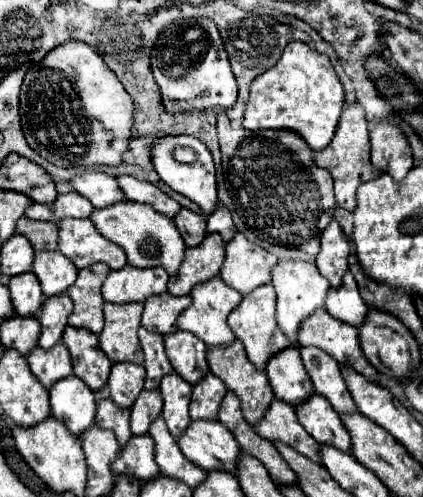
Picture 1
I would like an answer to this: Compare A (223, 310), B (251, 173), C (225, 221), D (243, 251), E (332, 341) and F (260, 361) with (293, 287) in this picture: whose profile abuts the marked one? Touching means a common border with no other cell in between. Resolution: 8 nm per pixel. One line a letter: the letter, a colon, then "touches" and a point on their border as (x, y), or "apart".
A: apart
B: touches (296, 258)
C: apart
D: touches (272, 270)
E: touches (300, 324)
F: touches (275, 315)

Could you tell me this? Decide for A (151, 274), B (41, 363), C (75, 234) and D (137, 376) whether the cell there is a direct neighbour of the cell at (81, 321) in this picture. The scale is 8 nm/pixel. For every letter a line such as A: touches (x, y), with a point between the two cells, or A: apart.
A: touches (101, 286)
B: apart
C: touches (96, 263)
D: apart

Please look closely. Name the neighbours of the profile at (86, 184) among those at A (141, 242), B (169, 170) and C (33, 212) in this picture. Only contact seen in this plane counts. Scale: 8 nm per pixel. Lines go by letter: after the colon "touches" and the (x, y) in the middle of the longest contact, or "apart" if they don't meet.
A: touches (110, 204)
B: apart
C: touches (85, 197)

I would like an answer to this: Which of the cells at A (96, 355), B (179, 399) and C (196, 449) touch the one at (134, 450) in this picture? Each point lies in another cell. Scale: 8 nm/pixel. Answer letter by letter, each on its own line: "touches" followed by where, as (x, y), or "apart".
A: apart
B: apart
C: apart

